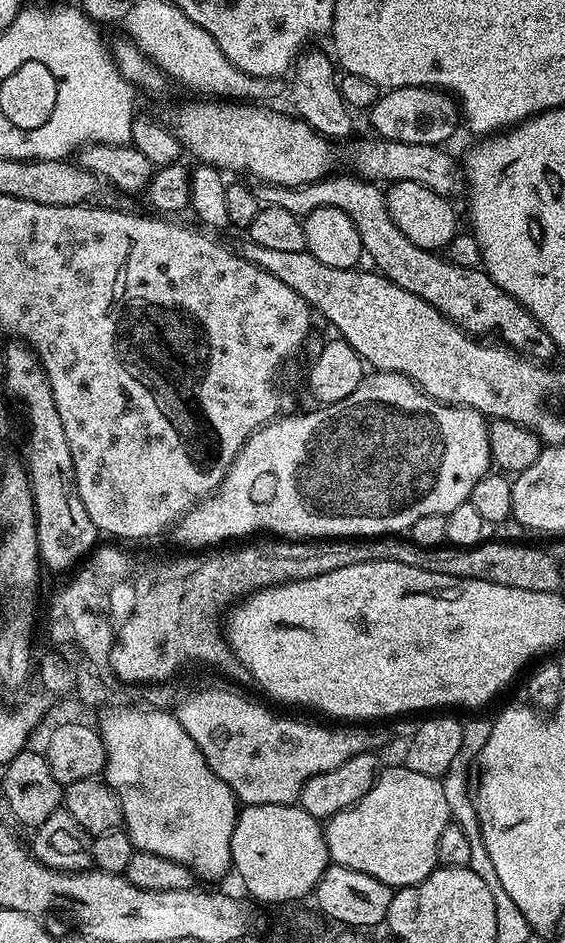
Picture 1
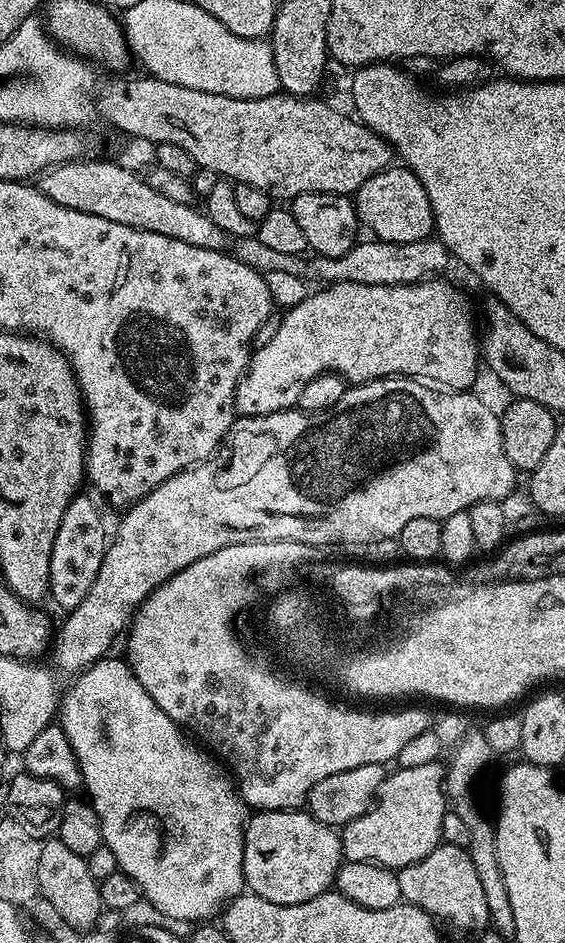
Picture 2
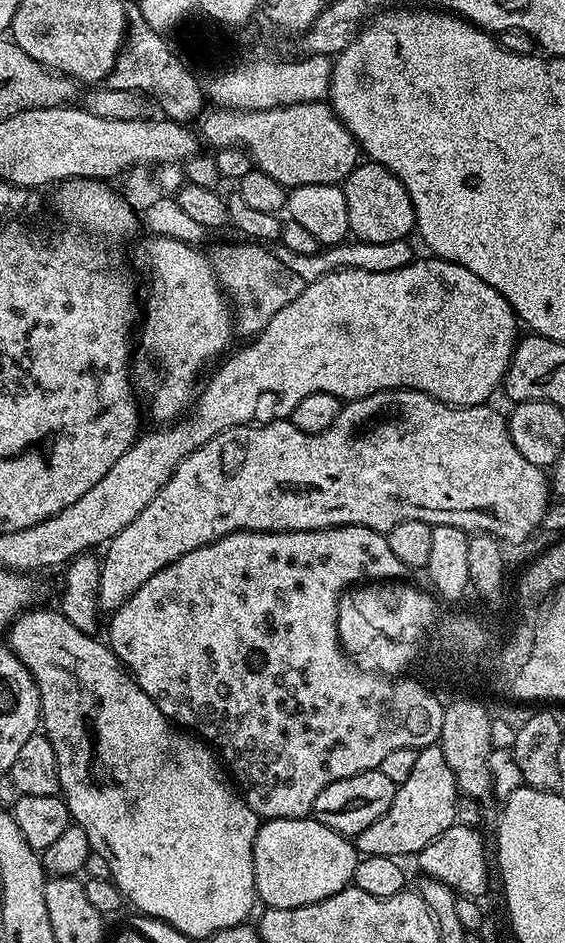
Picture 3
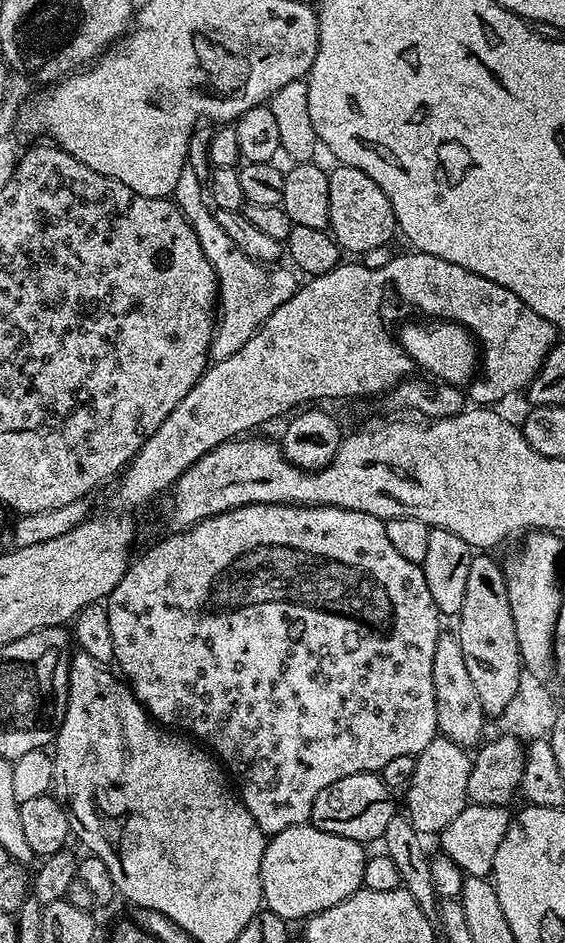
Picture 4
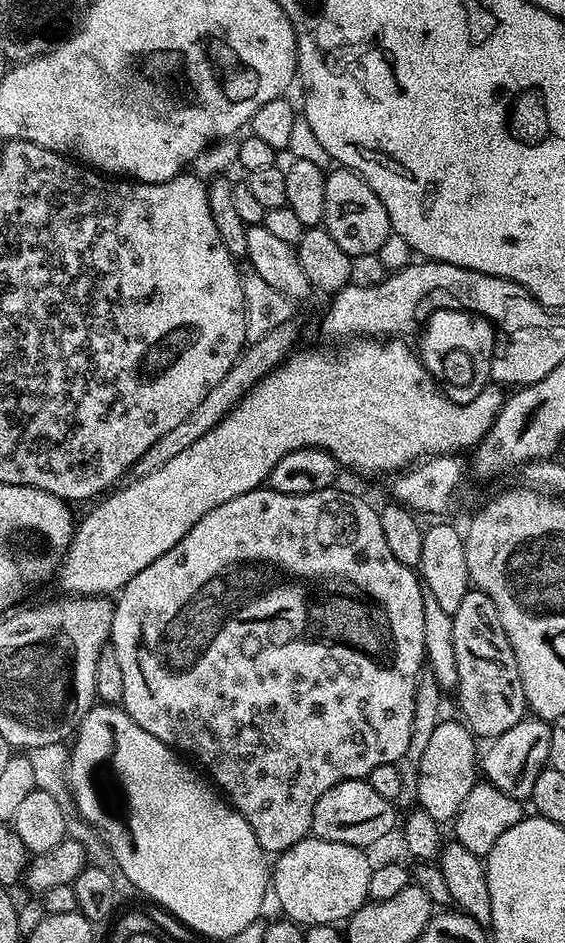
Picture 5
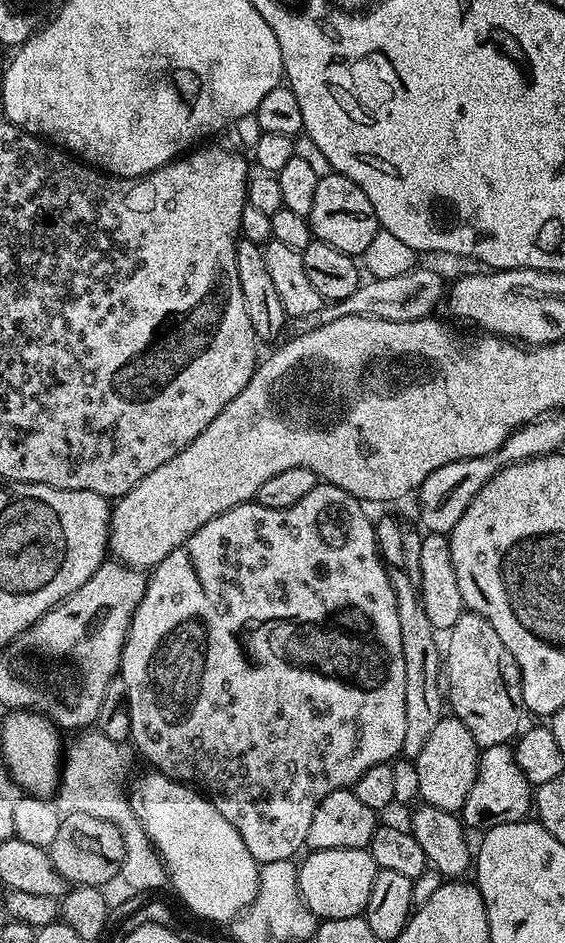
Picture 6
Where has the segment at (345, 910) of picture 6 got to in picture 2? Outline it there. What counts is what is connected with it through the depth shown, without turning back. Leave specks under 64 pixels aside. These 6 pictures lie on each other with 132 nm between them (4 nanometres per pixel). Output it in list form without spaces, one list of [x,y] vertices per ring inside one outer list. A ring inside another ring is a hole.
[[[307,810],[257,811],[253,816],[244,826],[244,883],[251,895],[294,906],[335,885],[342,853],[340,832],[333,825],[318,822]]]

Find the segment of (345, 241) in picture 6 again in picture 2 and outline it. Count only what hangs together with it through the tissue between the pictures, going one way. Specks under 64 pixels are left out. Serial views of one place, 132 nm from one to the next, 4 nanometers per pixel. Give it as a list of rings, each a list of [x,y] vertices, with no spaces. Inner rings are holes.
[[[389,166],[384,168],[374,178],[362,182],[362,186],[354,194],[356,217],[365,229],[369,228],[371,235],[386,242],[422,242],[433,235],[436,223],[430,206],[430,198],[426,194],[426,186],[418,182],[418,178],[409,168]]]

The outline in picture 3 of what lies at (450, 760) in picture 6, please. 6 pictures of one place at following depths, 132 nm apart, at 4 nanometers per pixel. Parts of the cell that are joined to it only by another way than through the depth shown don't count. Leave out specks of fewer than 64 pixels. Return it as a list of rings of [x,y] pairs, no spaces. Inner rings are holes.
[[[438,746],[419,749],[418,762],[414,762],[410,778],[397,787],[394,802],[390,802],[390,810],[386,810],[378,822],[366,826],[366,830],[354,837],[357,853],[360,856],[415,857],[417,852],[434,842],[438,834],[456,823],[457,799],[458,789],[454,774],[450,774],[450,762],[446,762],[446,754],[442,754]]]

